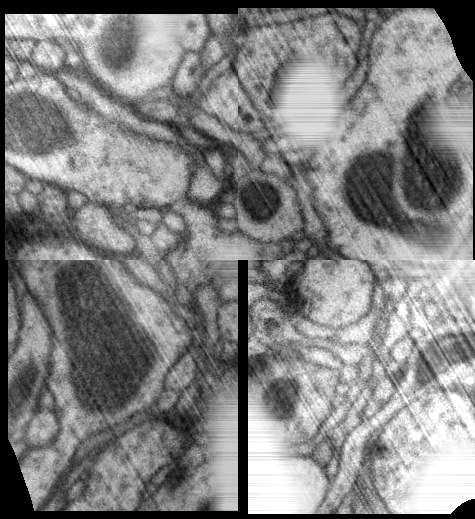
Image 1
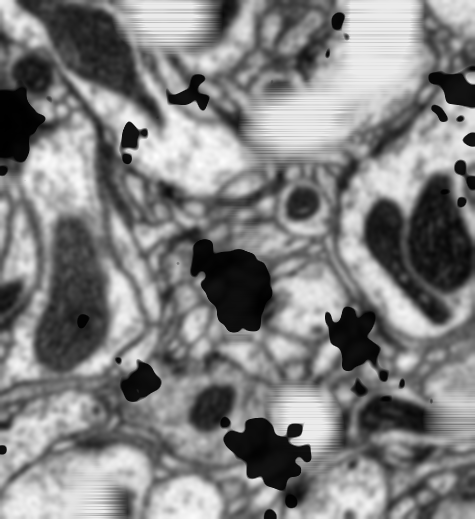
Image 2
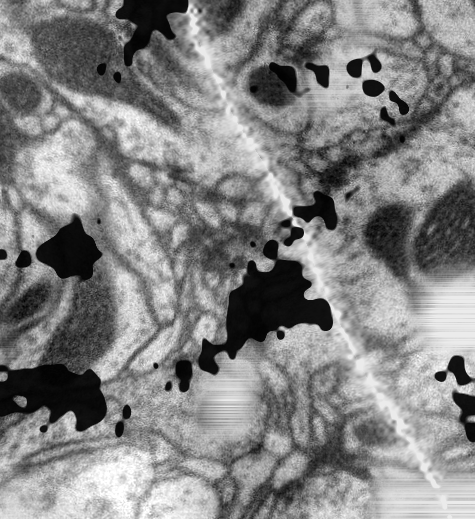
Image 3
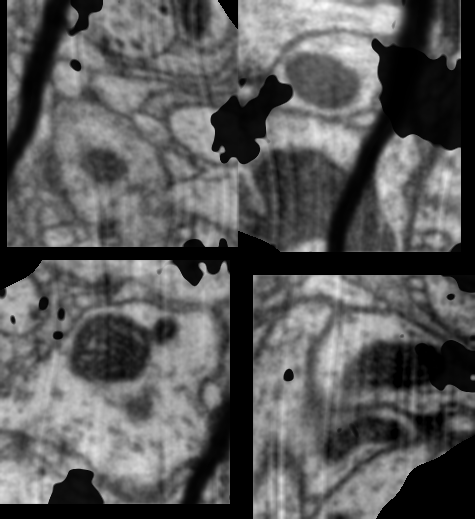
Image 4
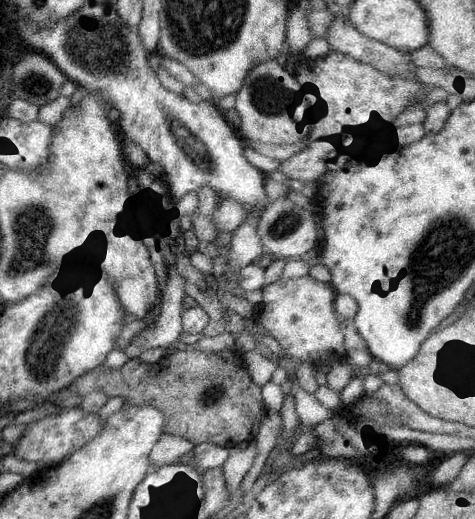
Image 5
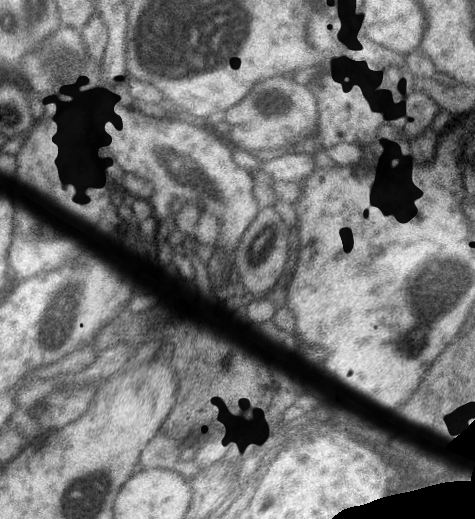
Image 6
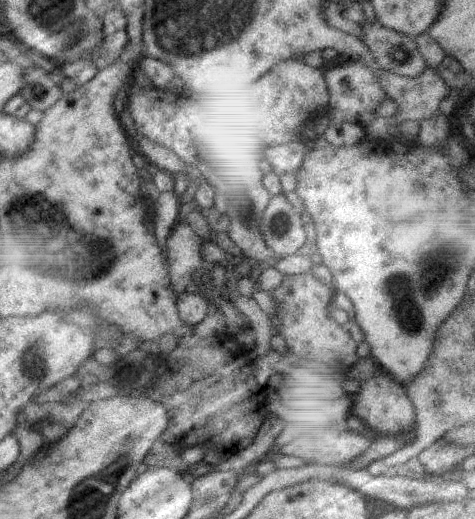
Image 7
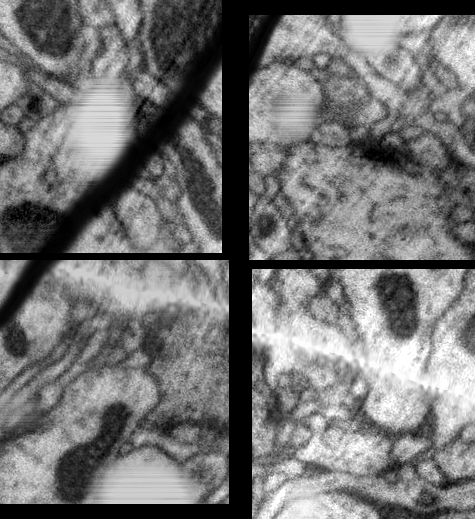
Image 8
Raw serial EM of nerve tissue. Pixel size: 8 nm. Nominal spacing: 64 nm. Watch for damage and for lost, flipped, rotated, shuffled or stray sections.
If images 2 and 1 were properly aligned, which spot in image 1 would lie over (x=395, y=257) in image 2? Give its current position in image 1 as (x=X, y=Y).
(x=387, y=208)

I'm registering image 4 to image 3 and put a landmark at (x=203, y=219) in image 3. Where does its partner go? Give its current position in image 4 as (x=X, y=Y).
(x=437, y=45)

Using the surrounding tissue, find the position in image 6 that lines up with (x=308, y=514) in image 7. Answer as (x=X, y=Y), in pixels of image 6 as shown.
(x=331, y=471)

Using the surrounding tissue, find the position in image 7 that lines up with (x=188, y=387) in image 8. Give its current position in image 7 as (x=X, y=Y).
(x=198, y=410)

